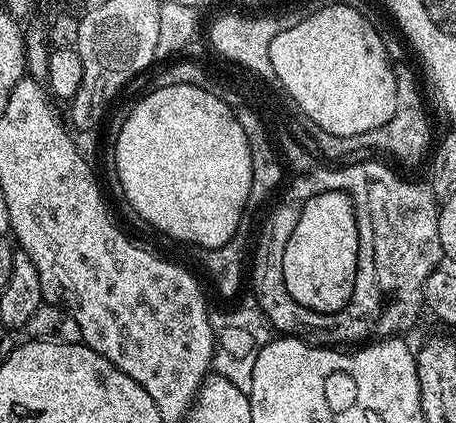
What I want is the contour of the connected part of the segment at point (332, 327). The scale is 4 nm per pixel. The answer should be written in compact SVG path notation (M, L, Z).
M354 205L354 214L357 221L356 276L352 295L340 311L316 312L296 303L296 299L288 295L288 287L284 287L284 271L274 271L274 281L268 279L264 287L262 287L262 281L258 283L258 279L248 279L248 283L256 283L256 288L252 290L252 297L260 297L260 303L256 306L258 312L266 318L268 323L276 323L276 331L279 334L311 339L313 344L320 346L328 344L332 347L342 347L345 346L344 343L361 344L369 338L367 336L370 333L373 334L377 330L379 317L384 308L384 298L376 276L372 215L367 212L366 207L360 207L360 205Z

